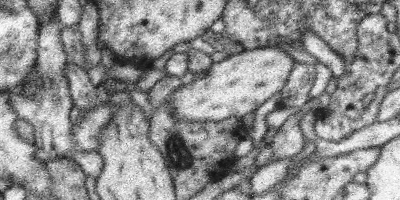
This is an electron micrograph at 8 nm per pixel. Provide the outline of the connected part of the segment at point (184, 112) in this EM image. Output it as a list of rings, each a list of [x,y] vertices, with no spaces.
[[[280,46],[254,50],[244,49],[225,60],[216,62],[206,75],[181,87],[168,103],[179,120],[221,122],[234,117],[246,117],[276,97],[288,85],[296,58]]]

